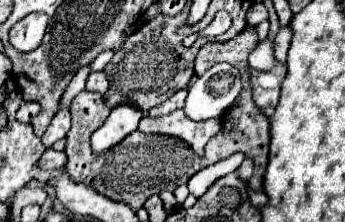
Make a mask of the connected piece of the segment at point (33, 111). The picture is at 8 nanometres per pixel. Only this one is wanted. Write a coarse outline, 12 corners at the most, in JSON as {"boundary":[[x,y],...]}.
{"boundary":[[22,102],[18,122],[30,122],[40,114],[38,102]]}

